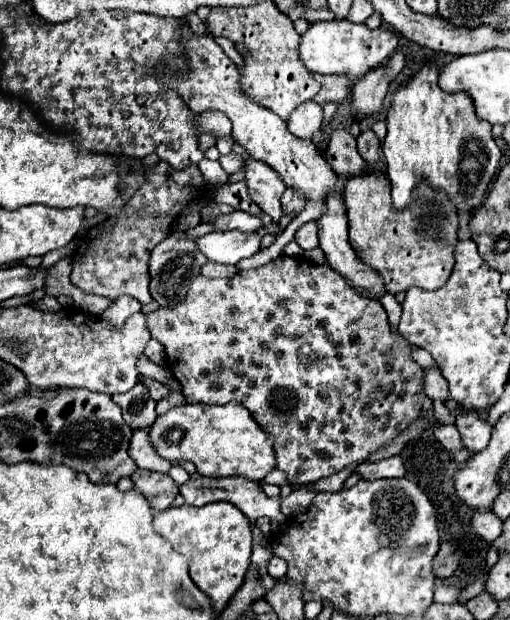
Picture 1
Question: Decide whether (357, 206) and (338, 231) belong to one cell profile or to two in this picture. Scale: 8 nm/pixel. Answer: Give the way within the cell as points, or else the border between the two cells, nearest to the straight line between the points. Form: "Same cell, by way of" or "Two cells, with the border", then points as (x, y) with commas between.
Two cells, with the border (349, 177), (342, 192), (349, 224), (349, 241), (356, 254), (360, 257), (360, 260), (363, 260), (364, 264), (371, 266), (383, 276), (387, 293)

